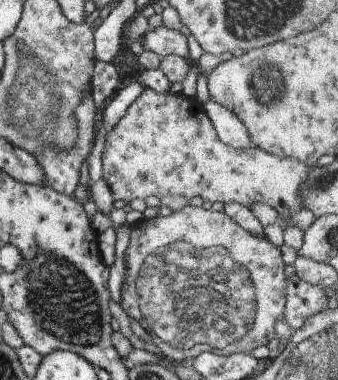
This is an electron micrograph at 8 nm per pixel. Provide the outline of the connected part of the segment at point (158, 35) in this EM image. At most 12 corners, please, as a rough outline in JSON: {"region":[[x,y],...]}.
{"region":[[168,24],[140,38],[143,49],[187,57],[187,37]]}

